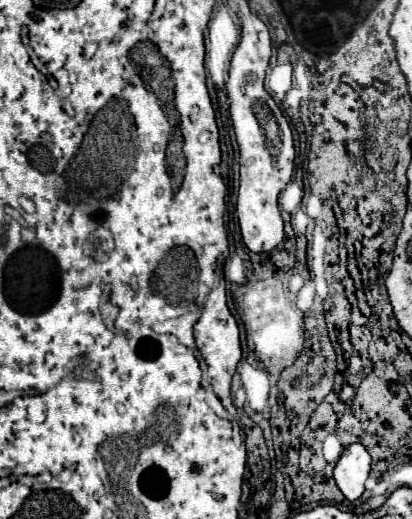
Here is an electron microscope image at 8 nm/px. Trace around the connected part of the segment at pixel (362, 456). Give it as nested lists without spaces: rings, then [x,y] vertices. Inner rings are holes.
[[[352,443],[344,449],[334,467],[338,489],[348,501],[356,501],[364,493],[364,483],[370,473],[370,453],[362,443]]]

